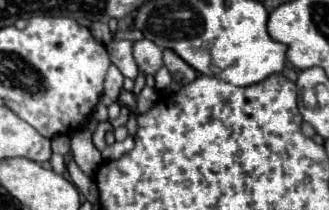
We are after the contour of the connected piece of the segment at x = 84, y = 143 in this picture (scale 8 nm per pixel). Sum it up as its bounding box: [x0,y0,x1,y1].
[72,127,102,177]

